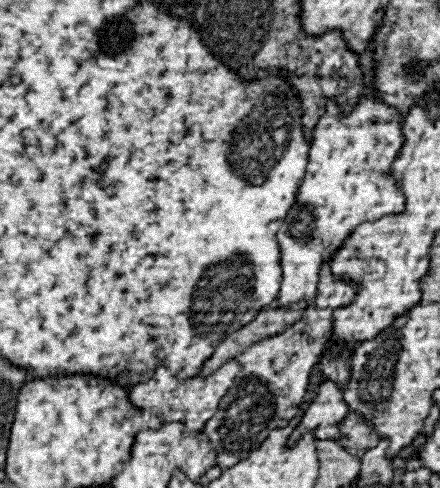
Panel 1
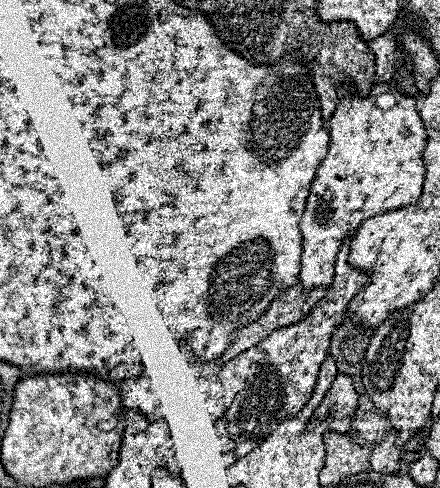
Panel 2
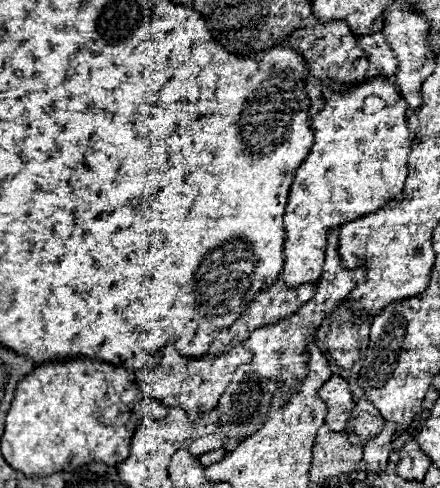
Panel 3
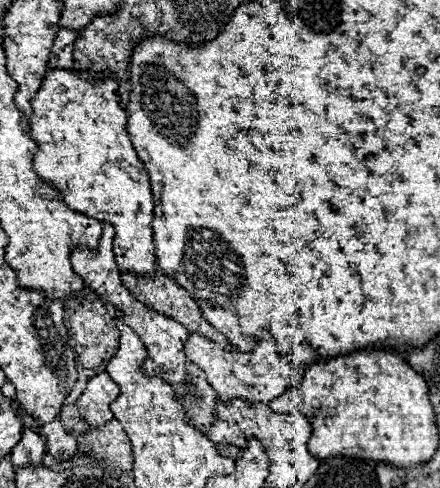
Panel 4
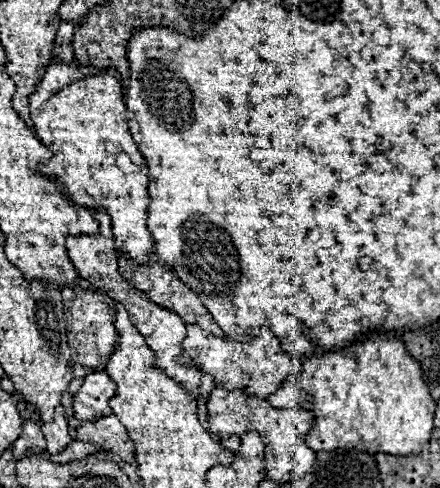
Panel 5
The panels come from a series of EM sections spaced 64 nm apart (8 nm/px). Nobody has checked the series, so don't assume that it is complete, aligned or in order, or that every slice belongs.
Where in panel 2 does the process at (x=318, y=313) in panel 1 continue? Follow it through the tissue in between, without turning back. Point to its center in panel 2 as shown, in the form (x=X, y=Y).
(x=277, y=388)

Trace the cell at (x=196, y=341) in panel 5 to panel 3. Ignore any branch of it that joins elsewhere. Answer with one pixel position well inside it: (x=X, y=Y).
(x=196, y=385)

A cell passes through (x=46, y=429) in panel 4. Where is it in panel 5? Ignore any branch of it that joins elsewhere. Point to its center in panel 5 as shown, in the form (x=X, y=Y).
(x=57, y=436)

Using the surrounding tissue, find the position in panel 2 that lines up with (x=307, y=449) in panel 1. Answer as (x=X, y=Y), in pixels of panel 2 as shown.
(x=316, y=446)

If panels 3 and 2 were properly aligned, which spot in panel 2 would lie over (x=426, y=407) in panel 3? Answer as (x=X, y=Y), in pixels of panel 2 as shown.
(x=433, y=405)

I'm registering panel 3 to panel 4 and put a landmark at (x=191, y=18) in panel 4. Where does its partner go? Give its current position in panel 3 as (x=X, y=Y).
(x=248, y=18)

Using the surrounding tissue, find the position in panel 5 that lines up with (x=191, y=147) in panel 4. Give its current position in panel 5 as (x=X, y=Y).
(x=191, y=147)

